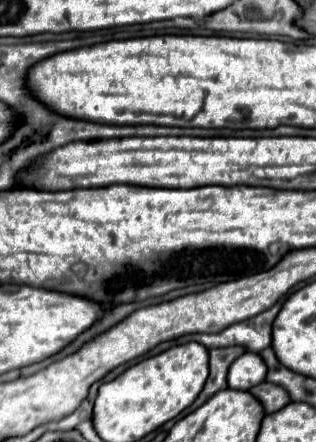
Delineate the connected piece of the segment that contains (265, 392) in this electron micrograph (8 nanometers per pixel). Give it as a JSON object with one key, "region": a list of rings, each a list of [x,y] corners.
{"region":[[[261,382],[249,390],[253,396],[261,400],[261,406],[265,408],[265,414],[273,414],[275,410],[283,408],[289,402],[289,394],[283,388],[277,388],[275,384]]]}

